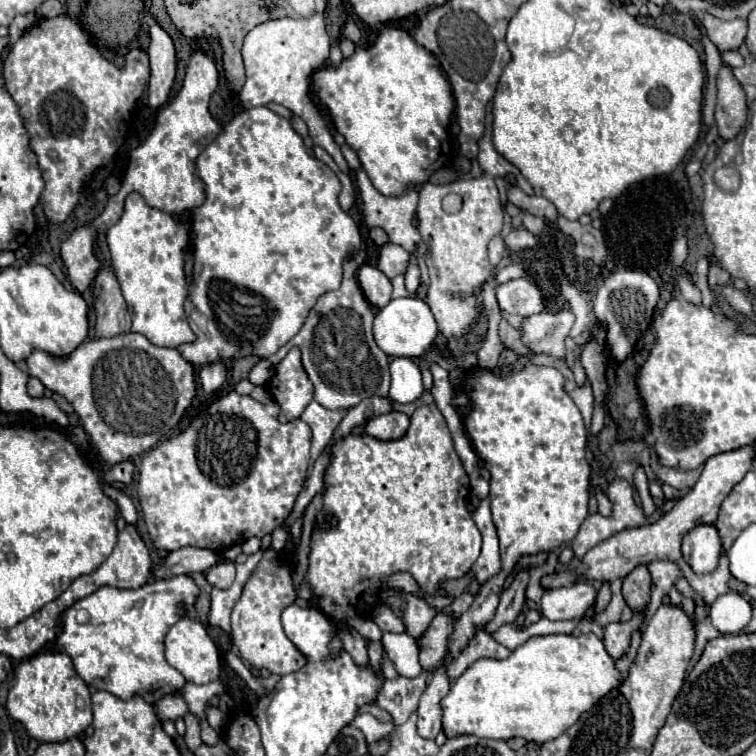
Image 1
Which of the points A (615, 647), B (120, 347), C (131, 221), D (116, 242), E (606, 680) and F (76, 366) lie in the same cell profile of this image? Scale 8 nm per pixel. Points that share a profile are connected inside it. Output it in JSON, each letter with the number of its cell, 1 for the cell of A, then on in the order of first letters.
{"A":1,"B":2,"C":3,"D":3,"E":4,"F":2}

